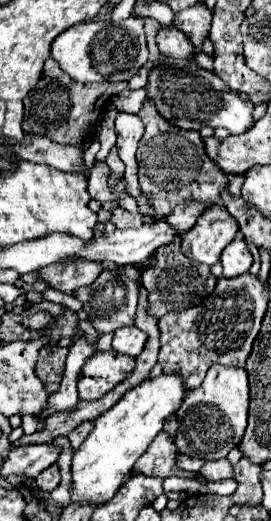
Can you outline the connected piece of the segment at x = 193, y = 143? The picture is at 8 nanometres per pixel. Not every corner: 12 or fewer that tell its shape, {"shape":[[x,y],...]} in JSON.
{"shape":[[138,112],[142,192],[164,218],[188,200],[222,204],[224,174],[198,132]]}

